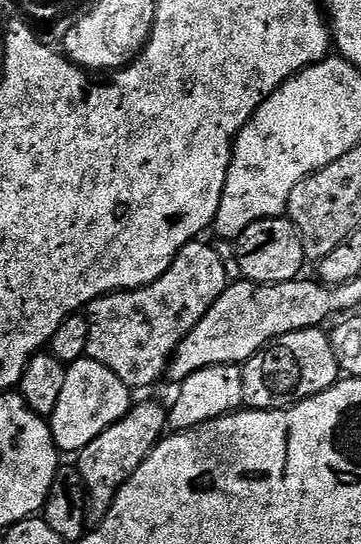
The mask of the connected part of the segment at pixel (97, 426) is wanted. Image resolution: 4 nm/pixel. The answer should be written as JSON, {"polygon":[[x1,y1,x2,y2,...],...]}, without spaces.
{"polygon":[[81,357,66,366,64,388,60,390,60,399,56,402,56,411,49,417,50,430,54,441,63,454,81,451,92,443,112,423,120,423,128,415,132,404,132,390,116,375,108,371,104,363,96,363,91,357]]}

